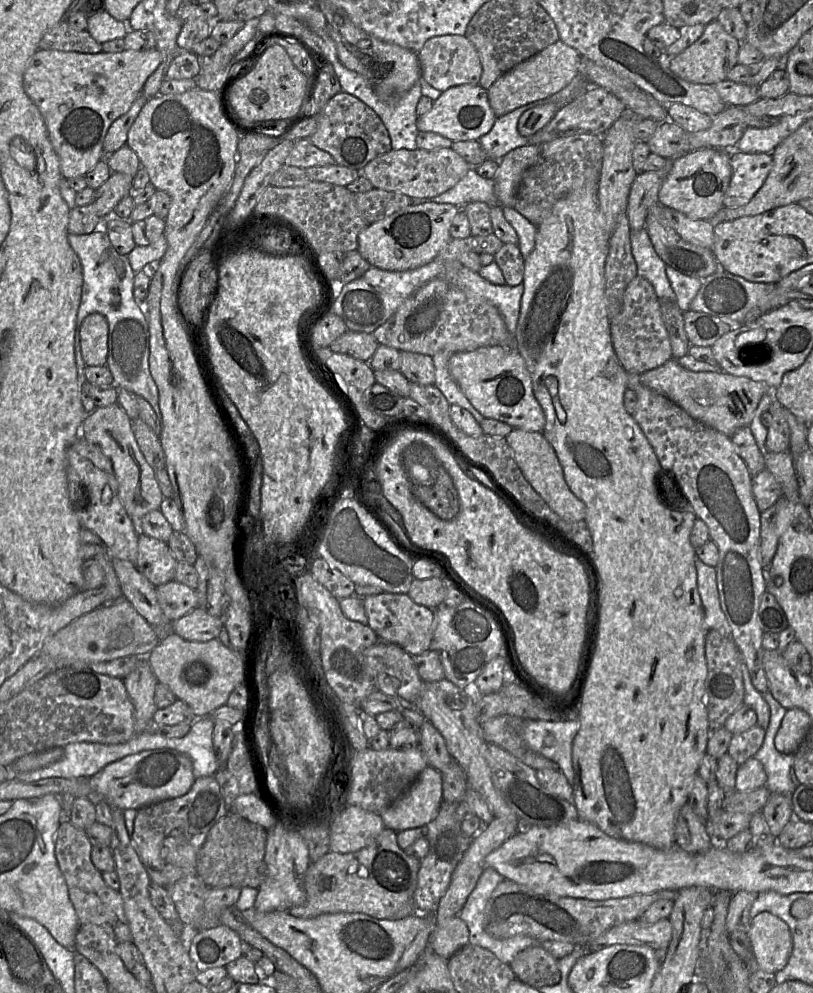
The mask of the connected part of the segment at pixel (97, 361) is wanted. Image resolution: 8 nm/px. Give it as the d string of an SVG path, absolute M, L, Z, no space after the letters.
M100 313L89 314L80 329L82 358L86 366L104 366L108 355L107 319Z

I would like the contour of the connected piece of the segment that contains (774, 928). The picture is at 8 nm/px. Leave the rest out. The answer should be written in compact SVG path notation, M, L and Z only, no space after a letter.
M760 913L750 921L748 937L757 970L775 974L786 966L792 937L784 921L770 913Z

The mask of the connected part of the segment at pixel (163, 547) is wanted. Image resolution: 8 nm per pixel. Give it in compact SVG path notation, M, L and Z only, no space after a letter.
M143 533L138 537L135 565L156 587L174 580L177 560L168 544Z

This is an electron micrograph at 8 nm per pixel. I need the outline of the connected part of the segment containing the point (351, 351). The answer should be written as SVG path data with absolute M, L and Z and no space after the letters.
M347 330L330 344L333 353L346 354L369 362L379 346L372 333Z

